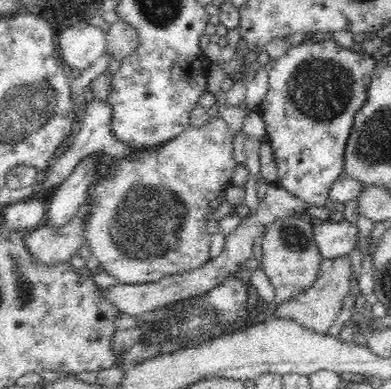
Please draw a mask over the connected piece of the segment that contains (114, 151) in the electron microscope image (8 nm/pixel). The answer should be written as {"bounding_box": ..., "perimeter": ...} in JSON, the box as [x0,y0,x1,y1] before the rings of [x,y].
{"bounding_box":[40,99,135,194],"perimeter":[[[95,99],[94,102],[88,103],[84,113],[84,119],[80,123],[81,125],[78,131],[72,136],[71,143],[64,151],[64,154],[60,154],[58,159],[51,165],[44,182],[41,184],[40,194],[50,194],[59,184],[62,184],[62,181],[65,181],[72,175],[72,172],[78,168],[82,160],[96,152],[101,151],[104,155],[119,158],[119,160],[120,158],[128,158],[128,156],[134,154],[133,152],[135,150],[131,150],[130,146],[114,137],[112,125],[110,125],[110,122],[112,122],[112,110],[112,106],[107,100],[102,102],[102,100]]]}

